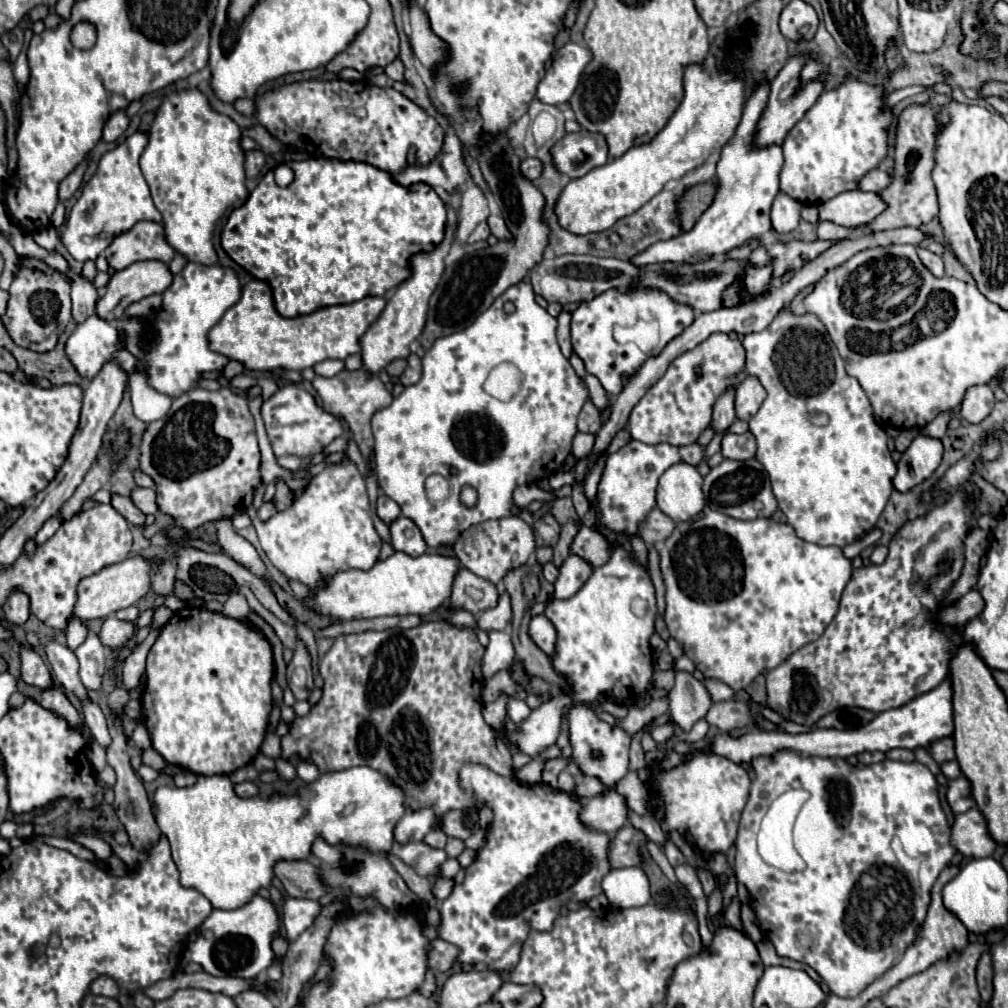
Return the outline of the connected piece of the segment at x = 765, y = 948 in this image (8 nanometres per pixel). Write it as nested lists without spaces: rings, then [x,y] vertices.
[[[768,940],[756,943],[756,947],[758,948],[762,964],[765,967],[783,965],[794,969],[801,969],[806,971],[808,975],[816,982],[819,982],[821,980],[820,976],[818,976],[818,974],[809,966],[806,966],[806,964],[802,964],[801,962],[796,962],[787,958],[779,957],[776,954],[774,947],[772,946],[772,944],[770,944],[770,942],[768,942]]]

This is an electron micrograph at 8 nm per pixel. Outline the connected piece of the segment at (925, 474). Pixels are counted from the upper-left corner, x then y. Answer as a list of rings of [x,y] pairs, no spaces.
[[[920,434],[908,446],[898,462],[898,472],[894,476],[894,488],[898,492],[908,492],[910,488],[922,484],[938,468],[942,460],[942,442],[938,438]]]

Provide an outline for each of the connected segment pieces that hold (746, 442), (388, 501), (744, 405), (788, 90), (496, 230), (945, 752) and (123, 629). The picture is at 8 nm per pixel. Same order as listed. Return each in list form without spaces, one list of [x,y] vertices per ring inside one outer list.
[[[752,432],[744,434],[724,434],[722,438],[722,454],[724,458],[732,460],[748,460],[756,454],[756,438],[752,438]]]
[[[380,494],[378,500],[376,500],[376,514],[384,524],[390,526],[400,516],[400,506],[392,498]]]
[[[750,374],[736,386],[736,416],[740,420],[750,420],[760,404],[766,398],[764,386],[760,386],[758,378],[752,378]]]
[[[794,54],[788,58],[786,66],[776,74],[776,78],[770,82],[772,90],[770,90],[770,98],[768,98],[768,106],[758,122],[758,132],[756,132],[756,144],[758,146],[770,146],[770,144],[782,144],[786,134],[792,130],[792,126],[804,118],[806,110],[816,102],[816,98],[822,94],[824,90],[824,82],[800,82],[800,66],[804,66],[804,58],[800,58],[800,54]]]
[[[490,216],[488,218],[488,226],[490,226],[490,230],[492,230],[492,234],[498,238],[498,240],[512,240],[512,234],[510,234],[510,230],[506,228],[506,224],[504,224],[504,220],[500,218],[500,216]]]
[[[948,736],[948,738],[942,738],[942,740],[936,740],[930,748],[928,748],[930,756],[940,764],[940,762],[948,762],[948,760],[954,760],[954,740]]]
[[[108,616],[100,628],[100,640],[104,646],[122,648],[134,634],[134,624],[122,622],[114,616]]]

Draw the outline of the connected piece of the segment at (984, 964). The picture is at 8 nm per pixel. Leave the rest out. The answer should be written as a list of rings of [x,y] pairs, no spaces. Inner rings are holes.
[[[984,952],[978,962],[978,988],[984,1002],[990,1002],[992,998],[992,958],[990,952]]]

